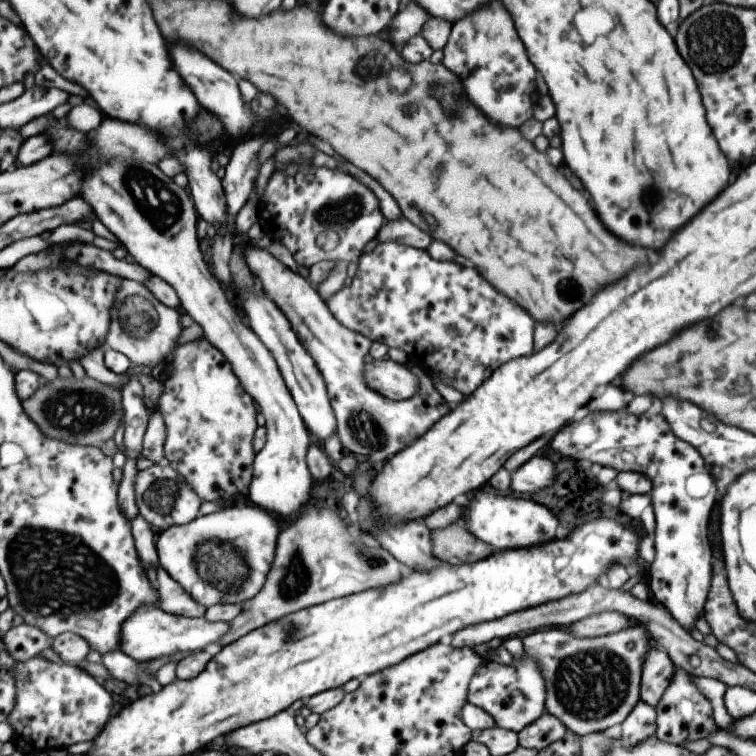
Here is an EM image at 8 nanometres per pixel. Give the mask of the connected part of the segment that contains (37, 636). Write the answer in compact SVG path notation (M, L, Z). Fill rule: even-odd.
M23 623L11 627L1 639L7 654L15 662L25 662L25 660L33 658L50 642L48 636L45 636L41 630Z

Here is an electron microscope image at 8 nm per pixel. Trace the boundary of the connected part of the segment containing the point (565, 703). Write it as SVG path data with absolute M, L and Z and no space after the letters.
M629 619L629 628L605 634L599 637L577 638L569 634L565 628L551 627L545 630L534 630L520 636L524 654L535 660L543 682L545 682L545 713L554 716L567 731L577 736L589 732L603 731L613 724L623 722L623 719L633 710L639 698L639 683L643 656L647 652L651 634L643 624Z

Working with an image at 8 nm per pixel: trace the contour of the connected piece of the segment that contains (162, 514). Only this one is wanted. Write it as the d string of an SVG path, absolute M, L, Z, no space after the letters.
M167 463L153 465L138 471L133 480L133 492L138 514L149 523L155 533L171 525L187 524L193 518L200 516L199 504L201 501L189 488L189 484L175 470L169 468Z

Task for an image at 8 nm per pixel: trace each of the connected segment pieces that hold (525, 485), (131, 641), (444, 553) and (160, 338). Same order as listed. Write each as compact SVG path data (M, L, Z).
M533 456L523 466L513 472L513 492L517 494L533 494L551 486L555 480L555 466L549 458Z
M143 604L127 620L123 620L119 630L119 650L135 662L147 662L171 654L203 651L207 644L215 644L227 630L229 630L228 622L207 622L203 617L173 616L151 604Z
M462 522L432 530L429 538L433 555L438 561L446 562L449 566L463 564L463 562L475 562L479 558L485 558L491 552L487 544L477 540Z
M121 279L114 306L109 310L105 349L120 352L133 366L147 366L152 369L160 362L168 360L173 348L177 346L177 339L183 330L180 317L179 309L163 306L142 283Z

